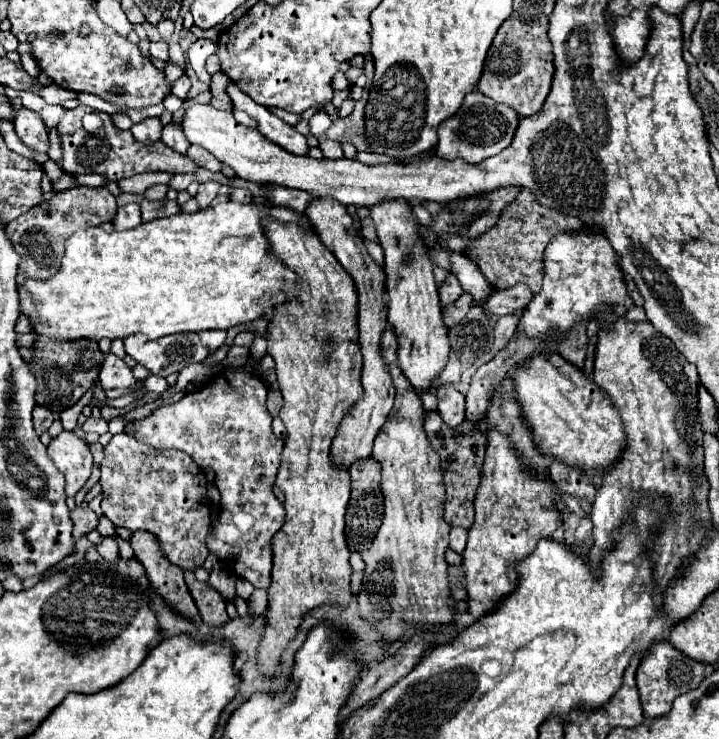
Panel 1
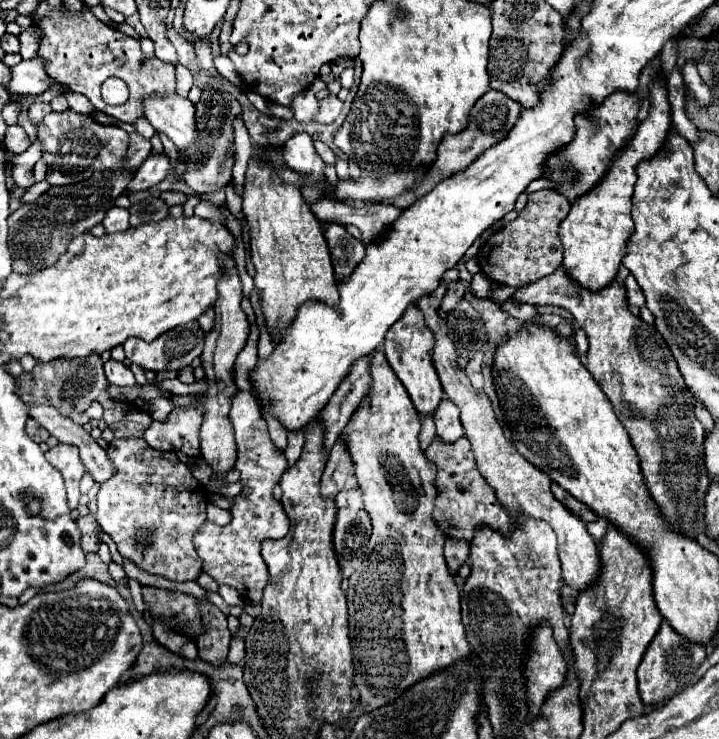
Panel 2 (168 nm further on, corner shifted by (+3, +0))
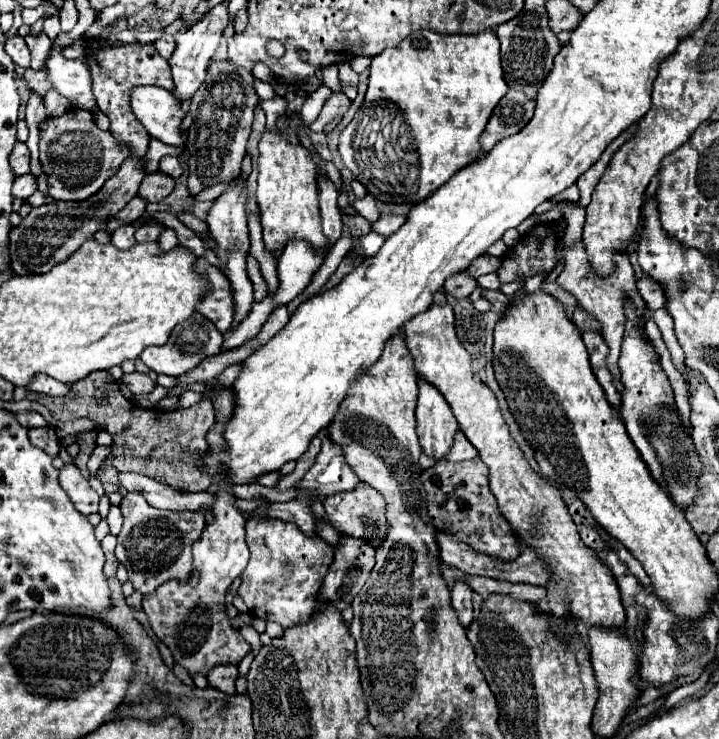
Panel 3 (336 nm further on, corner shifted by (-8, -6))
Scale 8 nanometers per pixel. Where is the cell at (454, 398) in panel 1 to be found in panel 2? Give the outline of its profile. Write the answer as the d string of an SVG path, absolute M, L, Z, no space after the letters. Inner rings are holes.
M442 400L436 414L434 414L434 424L436 424L436 436L440 442L456 442L458 438L464 436L464 428L460 424L458 410L452 402Z

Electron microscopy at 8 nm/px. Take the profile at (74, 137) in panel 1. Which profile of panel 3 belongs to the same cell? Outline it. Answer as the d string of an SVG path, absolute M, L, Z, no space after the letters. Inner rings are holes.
M71 108L67 114L59 116L59 118L47 118L39 124L39 132L41 132L41 140L39 140L39 160L43 170L49 176L49 194L53 200L83 200L89 198L91 194L95 194L103 182L115 174L115 170L121 166L121 162L131 156L131 148L123 142L117 142L117 138L111 132L103 132L97 128L93 114L87 110L79 110L79 108Z

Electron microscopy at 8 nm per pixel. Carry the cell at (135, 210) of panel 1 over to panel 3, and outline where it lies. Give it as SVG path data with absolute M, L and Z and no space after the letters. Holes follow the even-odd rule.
M123 224L123 226L119 226L115 232L113 232L113 238L111 238L111 242L117 246L117 248L121 248L121 250L127 250L127 248L131 248L133 244L135 244L135 226L133 224Z

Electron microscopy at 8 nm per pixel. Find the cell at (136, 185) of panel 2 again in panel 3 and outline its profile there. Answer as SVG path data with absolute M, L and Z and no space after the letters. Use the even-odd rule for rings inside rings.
M135 196L115 218L111 218L111 222L107 224L107 232L113 232L113 230L119 228L121 224L131 224L131 222L135 222L135 220L145 212L145 206L147 206L147 200Z

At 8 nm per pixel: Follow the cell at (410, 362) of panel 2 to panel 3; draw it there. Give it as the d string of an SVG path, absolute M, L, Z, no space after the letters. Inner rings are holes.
M419 376L419 400L417 400L417 434L425 454L443 458L451 448L457 432L457 420L443 398L443 394Z

